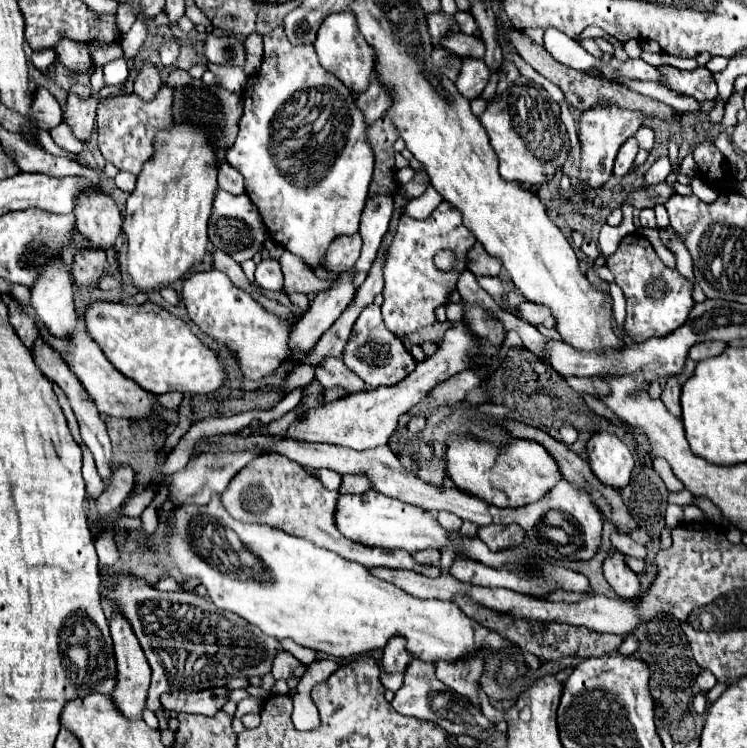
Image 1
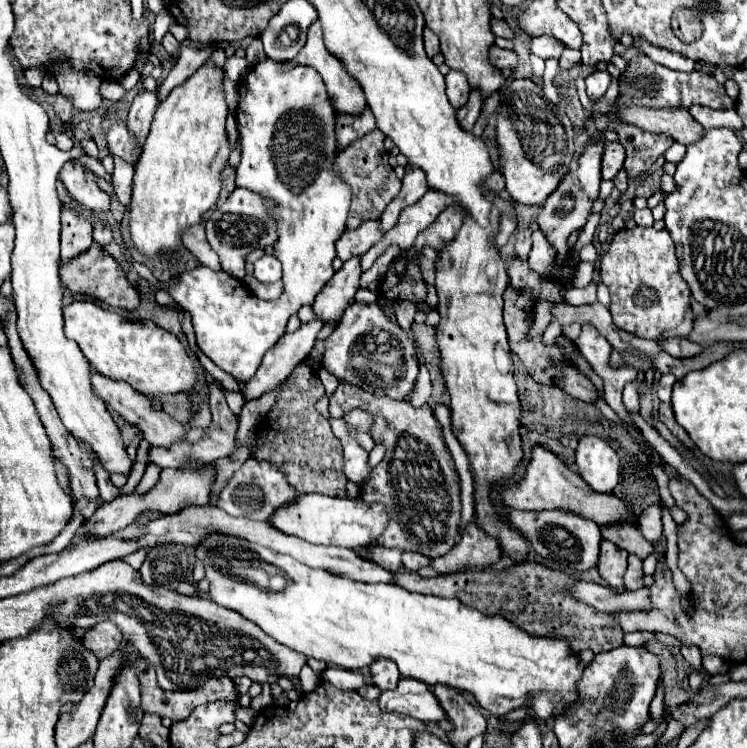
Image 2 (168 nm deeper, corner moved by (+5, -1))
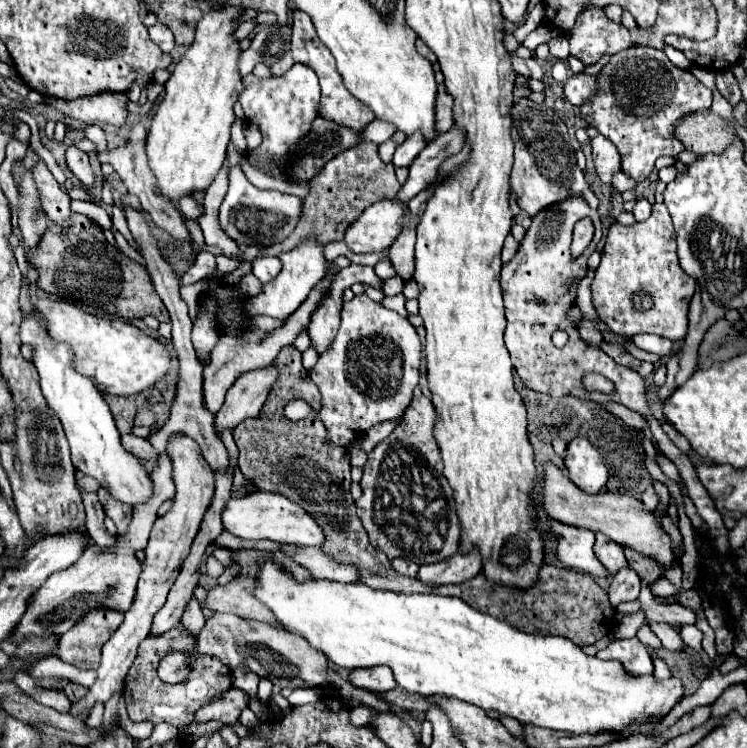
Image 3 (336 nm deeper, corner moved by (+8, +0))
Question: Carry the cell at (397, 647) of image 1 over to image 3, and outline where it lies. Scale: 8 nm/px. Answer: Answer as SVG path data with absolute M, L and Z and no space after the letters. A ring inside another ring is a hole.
M373 666L373 670L353 670L351 684L377 694L389 692L397 686L397 682L393 682L393 672L389 670L389 666Z

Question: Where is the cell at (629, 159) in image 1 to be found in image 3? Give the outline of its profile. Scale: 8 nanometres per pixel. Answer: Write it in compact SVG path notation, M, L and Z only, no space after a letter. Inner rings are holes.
M595 136L591 140L593 146L593 162L595 162L595 172L601 182L609 184L611 176L621 170L621 158L613 142L609 142L605 136Z

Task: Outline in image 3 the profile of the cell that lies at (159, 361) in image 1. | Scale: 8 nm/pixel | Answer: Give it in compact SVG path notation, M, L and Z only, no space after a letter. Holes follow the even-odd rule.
M39 298L35 308L47 318L51 338L71 344L75 352L75 370L83 376L93 378L101 394L139 394L165 378L171 364L169 350L165 348L165 344L161 344L161 340L139 330L131 322L89 314L67 300Z

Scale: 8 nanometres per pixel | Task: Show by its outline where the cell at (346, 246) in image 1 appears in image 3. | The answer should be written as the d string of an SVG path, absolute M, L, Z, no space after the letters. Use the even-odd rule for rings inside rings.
M383 200L363 210L363 214L349 226L345 244L351 252L381 252L389 248L399 236L399 220L405 204Z

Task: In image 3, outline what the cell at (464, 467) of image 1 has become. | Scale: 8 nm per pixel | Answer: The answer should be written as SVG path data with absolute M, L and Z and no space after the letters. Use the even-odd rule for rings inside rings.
M545 462L543 466L543 484L545 490L535 496L535 504L541 506L549 518L573 524L579 528L587 528L591 532L603 532L607 538L611 538L617 544L631 546L637 552L643 552L647 556L653 556L659 564L669 568L675 562L675 554L671 550L669 536L659 528L659 524L653 518L653 512L649 512L641 500L623 496L623 494L611 494L611 492L599 492L599 494L587 494L579 486L575 486L555 464Z

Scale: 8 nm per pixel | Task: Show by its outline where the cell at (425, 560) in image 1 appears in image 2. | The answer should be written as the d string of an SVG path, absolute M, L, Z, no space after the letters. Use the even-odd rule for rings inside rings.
M402 553L402 565L406 569L412 569L412 571L418 571L422 567L426 567L430 563L428 557L420 555L420 553Z

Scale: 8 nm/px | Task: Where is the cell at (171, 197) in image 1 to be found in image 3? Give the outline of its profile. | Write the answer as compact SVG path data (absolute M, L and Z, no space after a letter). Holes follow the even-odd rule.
M225 8L221 12L203 14L203 18L197 24L193 44L177 62L171 78L165 82L165 96L155 106L151 128L147 134L147 156L149 156L149 168L157 178L157 194L169 200L171 204L179 204L183 196L191 196L197 190L207 190L225 162L225 150L231 138L229 128L235 120L233 104L237 102L237 96L243 90L241 76L237 70L239 44L233 38L235 30L233 18L239 14L241 14L239 8L229 8L229 10Z

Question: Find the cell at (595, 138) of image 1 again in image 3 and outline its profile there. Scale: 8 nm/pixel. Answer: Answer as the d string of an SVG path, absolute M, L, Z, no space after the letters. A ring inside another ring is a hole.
M581 194L569 196L569 198L565 198L565 202L557 202L549 208L541 210L541 214L533 216L533 224L527 230L523 242L519 244L517 256L511 262L503 264L503 270L501 270L501 288L503 288L505 316L507 316L505 346L511 354L513 366L515 366L517 374L521 376L523 384L527 388L535 390L535 392L549 394L551 398L561 398L561 396L569 394L569 396L575 396L575 398L581 398L581 400L593 400L593 402L615 400L615 402L625 404L627 408L639 412L647 420L649 430L651 430L653 438L657 440L659 448L663 450L663 454L679 468L681 478L685 478L689 498L693 500L699 516L707 522L709 538L711 538L715 550L719 554L727 554L727 552L731 552L731 548L729 548L729 542L727 542L727 528L723 524L723 518L717 512L709 492L705 490L705 486L697 478L697 472L695 472L693 464L689 462L689 458L669 440L669 436L663 432L657 418L651 414L647 398L645 398L645 394L647 394L645 378L639 372L635 372L627 366L625 368L619 366L607 354L603 354L599 348L587 346L579 338L577 326L567 320L567 310L575 302L577 284L579 284L581 278L585 278L585 272L587 272L587 258L596 251L597 242L601 240L602 234L600 215L597 210L589 207L589 204L585 202L585 198L581 198ZM589 217L593 222L593 226L595 226L595 236L593 236L591 244L585 248L585 252L579 258L573 258L571 256L573 226L581 218ZM555 330L565 330L569 334L569 342L563 350L553 348L551 334ZM587 372L599 372L605 378L609 378L615 384L615 392L613 394L603 394L603 392L585 390L583 388L583 376Z

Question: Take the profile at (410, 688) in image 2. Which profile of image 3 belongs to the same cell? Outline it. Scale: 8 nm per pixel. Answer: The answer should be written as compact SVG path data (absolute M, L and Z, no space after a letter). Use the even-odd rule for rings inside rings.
M359 704L359 706L355 706L355 708L351 710L351 722L353 722L355 726L363 726L363 724L371 722L369 718L373 718L373 714L377 714L375 708L371 708L371 706L367 706L367 704Z

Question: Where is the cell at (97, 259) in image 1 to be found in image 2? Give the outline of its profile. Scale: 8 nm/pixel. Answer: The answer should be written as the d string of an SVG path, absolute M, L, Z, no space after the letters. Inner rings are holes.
M62 205L62 259L72 259L86 251L92 243L92 223L84 219L76 209Z

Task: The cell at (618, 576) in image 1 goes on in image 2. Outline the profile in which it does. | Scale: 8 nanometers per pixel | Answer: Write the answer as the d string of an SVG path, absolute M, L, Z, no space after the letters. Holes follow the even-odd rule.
M602 541L598 571L600 571L602 579L606 579L608 585L614 589L624 589L622 577L626 571L626 559L628 559L628 553L624 549L616 547L610 541Z

